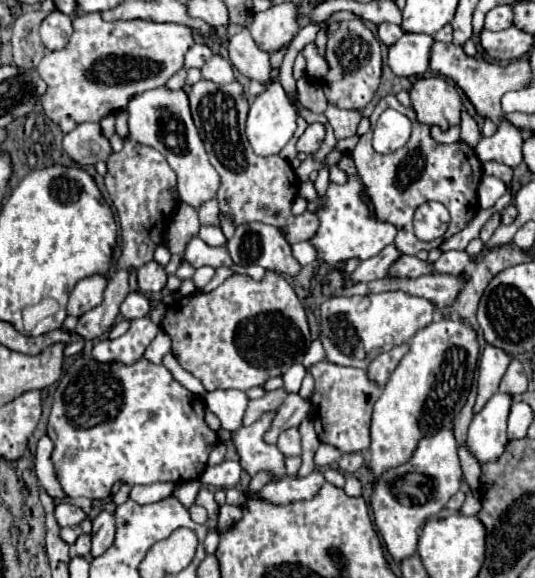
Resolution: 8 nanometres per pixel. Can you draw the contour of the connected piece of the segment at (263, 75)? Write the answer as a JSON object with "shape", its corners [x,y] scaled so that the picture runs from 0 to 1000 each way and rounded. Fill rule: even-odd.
{"shape":[[[462,45],[428,69],[428,104],[454,131],[484,138],[488,145],[507,142],[503,93],[477,76]]]}

